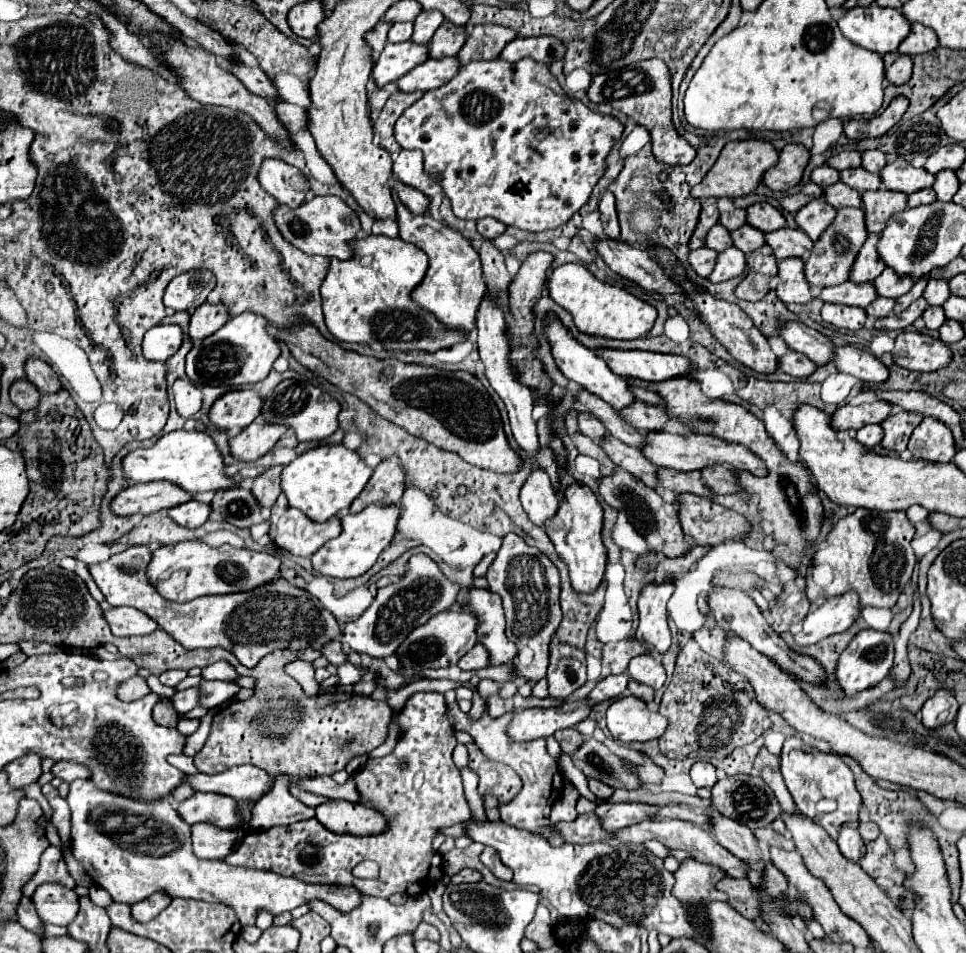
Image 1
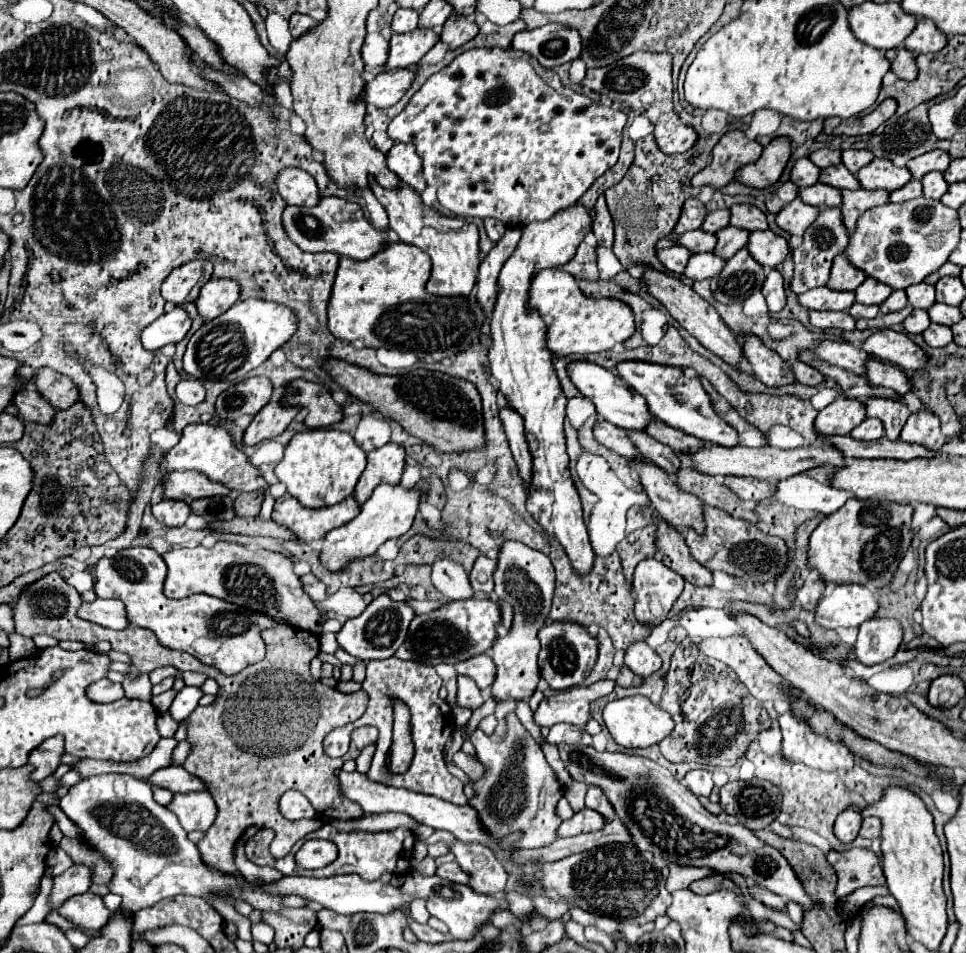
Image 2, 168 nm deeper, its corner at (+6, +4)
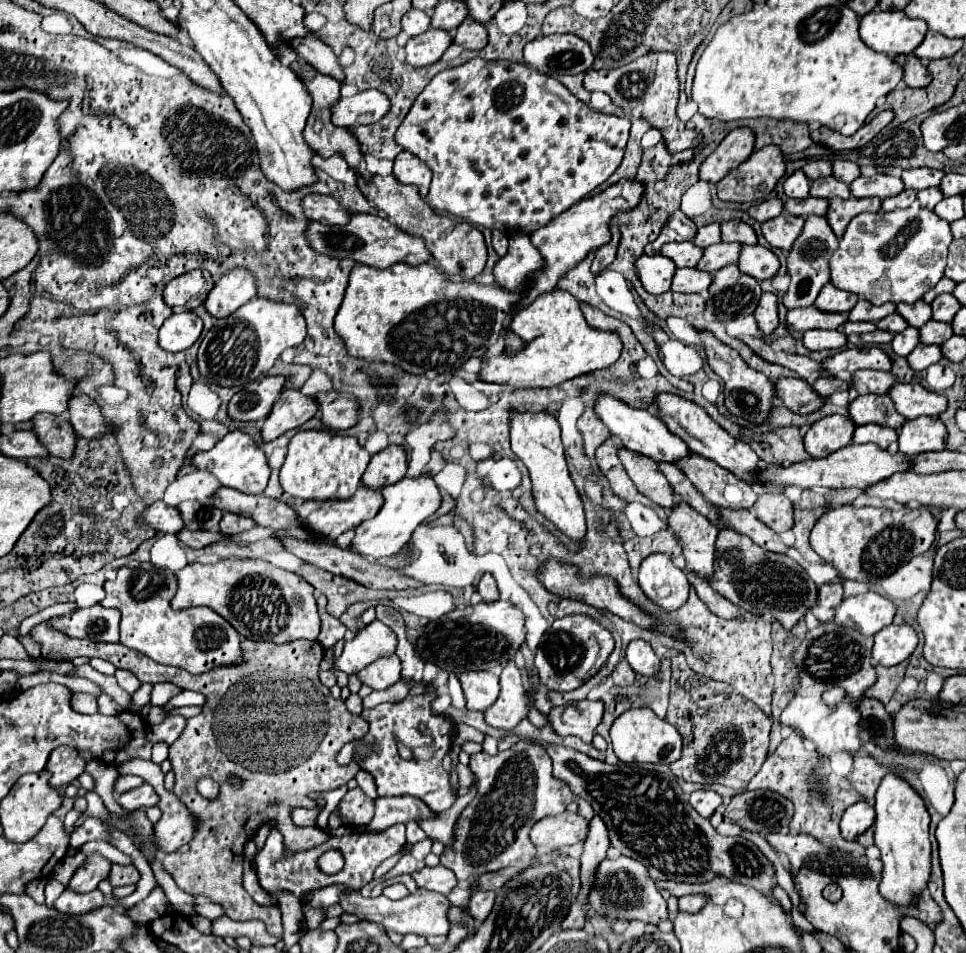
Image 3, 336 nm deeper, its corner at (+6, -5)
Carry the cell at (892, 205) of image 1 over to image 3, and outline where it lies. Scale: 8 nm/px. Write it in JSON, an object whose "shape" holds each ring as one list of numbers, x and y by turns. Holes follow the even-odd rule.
{"shape":[[832,198,826,218,828,218,834,234,840,238,854,216,858,216,862,212,878,212,880,204,882,204,880,198,860,198,860,200,858,198,848,198,848,200]]}

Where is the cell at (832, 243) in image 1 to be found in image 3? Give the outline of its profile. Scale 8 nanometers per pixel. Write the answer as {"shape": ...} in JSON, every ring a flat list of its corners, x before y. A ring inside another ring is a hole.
{"shape":[[808,216,802,234,794,242,790,254,788,254,788,274,790,274,790,288,784,294,784,306,788,310,792,308,804,308,812,306,822,286,830,280,830,258,838,248,838,238,834,236,832,228,828,226,828,220,824,216]]}

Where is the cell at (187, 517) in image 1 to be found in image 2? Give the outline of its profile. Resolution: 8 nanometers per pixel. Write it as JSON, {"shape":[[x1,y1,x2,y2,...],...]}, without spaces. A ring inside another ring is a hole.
{"shape":[[162,499,160,503,152,505,152,513,160,523,164,523,168,527,182,527,190,515,190,507,184,501]]}

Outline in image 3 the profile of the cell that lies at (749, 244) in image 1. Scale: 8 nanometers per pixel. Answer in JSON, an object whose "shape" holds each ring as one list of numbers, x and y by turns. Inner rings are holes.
{"shape":[[730,242,712,244,712,246,704,248,704,256,702,256,702,260,698,262,696,268,714,274,728,264,736,264,738,252,740,252,740,244,736,244,736,242,732,242,732,244]]}

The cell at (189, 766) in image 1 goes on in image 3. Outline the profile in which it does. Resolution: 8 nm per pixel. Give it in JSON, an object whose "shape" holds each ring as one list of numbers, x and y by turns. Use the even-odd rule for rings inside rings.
{"shape":[[122,774,122,776,118,776,118,780,114,782,116,798,118,798,120,794,124,794,124,792,132,790,132,788,142,786,142,784,146,784,146,780,144,780,144,778,140,778,140,776,134,776,134,774]]}

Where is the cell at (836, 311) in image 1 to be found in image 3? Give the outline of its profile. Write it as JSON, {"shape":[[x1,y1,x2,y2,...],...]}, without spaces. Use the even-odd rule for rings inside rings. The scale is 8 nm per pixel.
{"shape":[[808,330,804,332,804,346,810,350,840,350,848,342,848,336,838,330]]}

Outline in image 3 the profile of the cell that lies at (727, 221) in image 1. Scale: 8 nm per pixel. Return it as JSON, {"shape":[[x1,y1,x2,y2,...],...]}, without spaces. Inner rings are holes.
{"shape":[[706,224,698,230,696,238,694,238,694,244,700,246,700,248,706,248,710,244,716,244,720,242,720,224]]}

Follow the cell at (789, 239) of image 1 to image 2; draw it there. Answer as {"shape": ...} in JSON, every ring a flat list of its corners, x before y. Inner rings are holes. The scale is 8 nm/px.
{"shape":[[770,229,750,233,746,249,762,267,768,265,772,269,788,255,788,243,780,235,774,235]]}

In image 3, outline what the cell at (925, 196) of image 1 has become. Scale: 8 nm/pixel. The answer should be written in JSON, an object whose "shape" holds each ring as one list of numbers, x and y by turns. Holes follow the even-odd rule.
{"shape":[[902,190,898,196,892,196,882,202,884,212,892,212,896,208,908,208,916,200,916,190]]}

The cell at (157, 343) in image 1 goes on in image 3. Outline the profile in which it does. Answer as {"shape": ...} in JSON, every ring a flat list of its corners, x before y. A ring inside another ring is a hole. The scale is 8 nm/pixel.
{"shape":[[184,310,164,320,158,332,158,346,166,352,182,352,198,340,200,332,202,332,202,320,194,312]]}

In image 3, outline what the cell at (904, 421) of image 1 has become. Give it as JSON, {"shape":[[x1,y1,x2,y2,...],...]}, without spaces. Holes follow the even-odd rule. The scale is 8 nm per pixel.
{"shape":[[878,394,858,396,856,400,850,402,848,410,850,410,850,418,856,424,880,424,896,432,902,428,906,420,904,416,896,414,892,400,888,396,878,396]]}

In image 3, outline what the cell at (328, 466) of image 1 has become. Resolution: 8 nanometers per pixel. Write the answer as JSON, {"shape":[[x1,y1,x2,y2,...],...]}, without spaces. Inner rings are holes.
{"shape":[[326,430,296,432,288,444,280,484,284,492,300,500,348,500,358,490,368,462,370,454,354,436,340,436]]}

